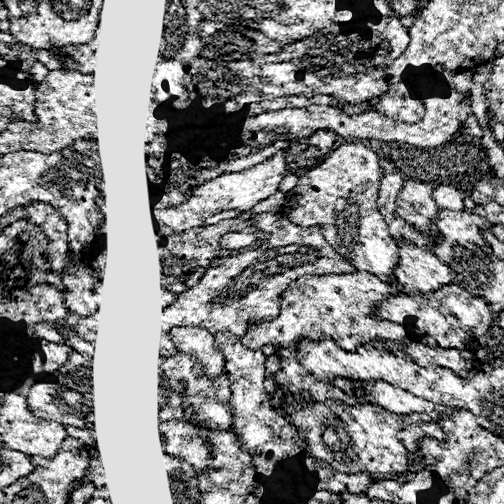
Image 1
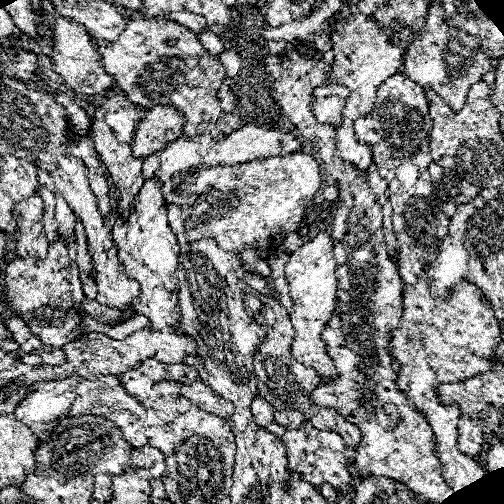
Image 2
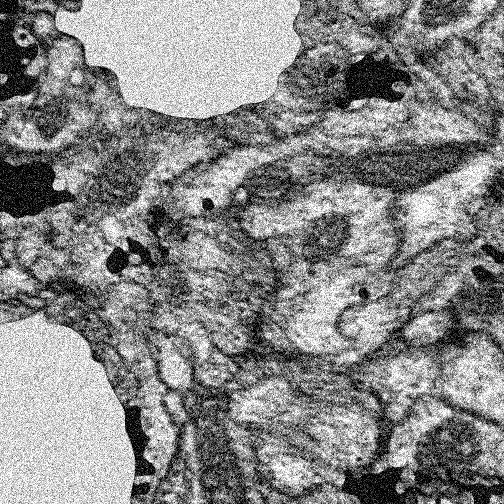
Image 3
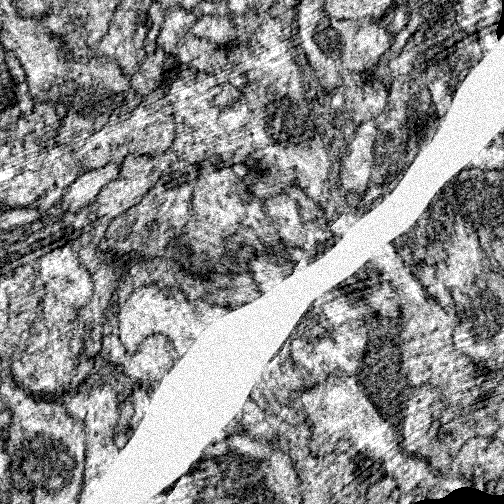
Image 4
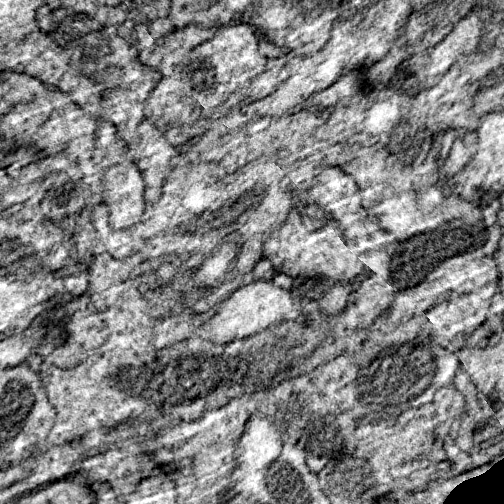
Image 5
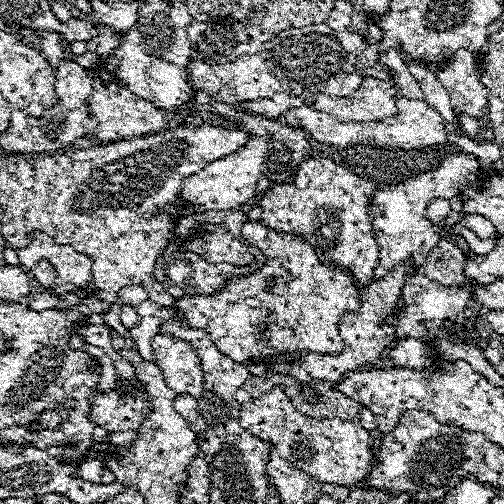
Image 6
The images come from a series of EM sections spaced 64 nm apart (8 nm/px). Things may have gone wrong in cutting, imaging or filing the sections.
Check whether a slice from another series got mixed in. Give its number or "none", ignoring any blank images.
none

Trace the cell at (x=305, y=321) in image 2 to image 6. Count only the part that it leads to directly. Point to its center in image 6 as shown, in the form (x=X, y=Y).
(x=225, y=185)

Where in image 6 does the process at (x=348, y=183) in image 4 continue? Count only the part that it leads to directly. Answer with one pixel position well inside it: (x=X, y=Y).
(x=153, y=63)

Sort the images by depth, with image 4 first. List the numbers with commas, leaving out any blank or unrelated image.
4, 3, 6, 5, 1, 2

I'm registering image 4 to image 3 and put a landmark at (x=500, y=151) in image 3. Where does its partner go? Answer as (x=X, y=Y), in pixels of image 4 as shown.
(x=398, y=463)

